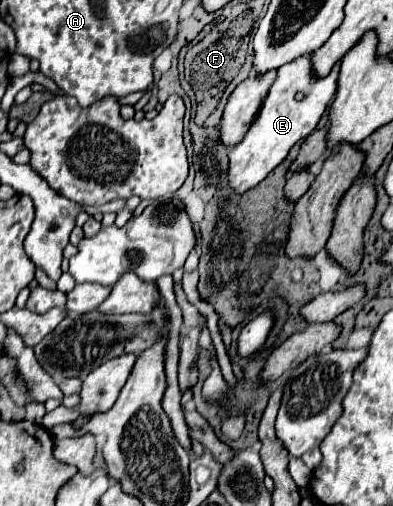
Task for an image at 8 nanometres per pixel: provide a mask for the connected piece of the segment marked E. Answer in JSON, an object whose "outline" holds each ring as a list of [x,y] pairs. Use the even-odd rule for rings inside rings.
{"outline":[[[312,53],[300,55],[300,59],[294,59],[292,63],[286,63],[284,67],[278,69],[278,79],[270,87],[268,97],[264,99],[264,105],[262,105],[256,121],[252,123],[252,127],[246,133],[246,137],[242,139],[242,143],[238,143],[230,151],[230,155],[228,155],[228,159],[230,159],[228,183],[236,191],[238,197],[244,191],[258,185],[276,165],[280,165],[286,159],[290,149],[300,139],[308,137],[316,129],[328,103],[336,95],[336,75],[340,75],[340,71],[338,71],[340,61],[336,61],[336,67],[332,67],[332,71],[324,79],[316,79],[316,75],[312,75],[310,65],[312,65]],[[296,91],[304,93],[302,101],[296,99]]]}

